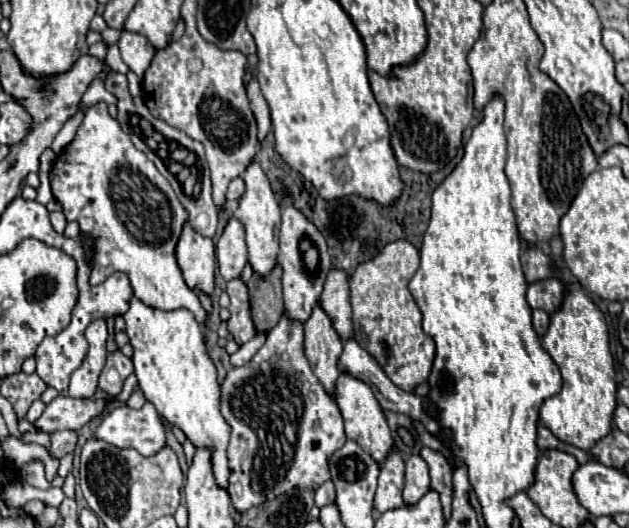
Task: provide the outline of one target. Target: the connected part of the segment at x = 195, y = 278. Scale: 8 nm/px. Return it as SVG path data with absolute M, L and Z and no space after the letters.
M186 223L176 247L176 257L186 285L192 291L196 289L204 291L204 295L210 297L214 291L214 269L216 269L212 239L198 235Z

